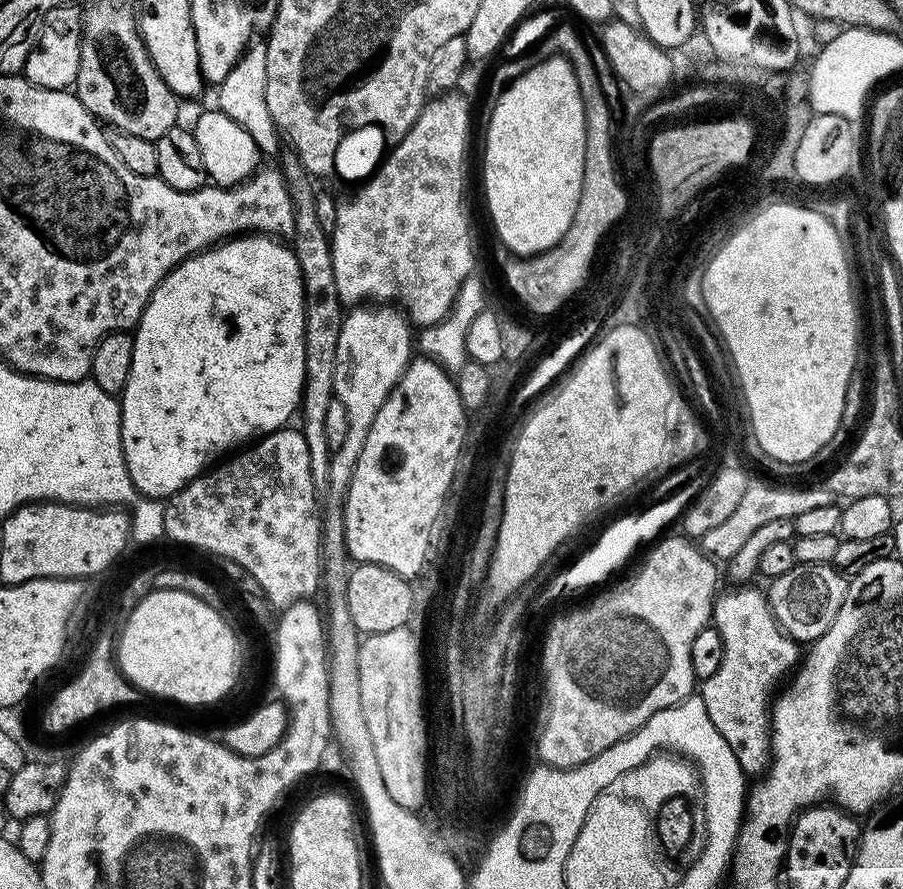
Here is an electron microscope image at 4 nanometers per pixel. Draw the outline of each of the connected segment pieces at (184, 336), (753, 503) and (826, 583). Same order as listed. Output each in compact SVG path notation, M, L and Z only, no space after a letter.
M241 234L229 238L215 248L209 248L206 252L191 256L189 260L183 260L154 290L139 324L134 329L134 358L130 362L130 378L126 382L120 400L120 441L124 451L124 465L130 474L130 482L143 496L161 502L167 501L168 497L185 488L189 482L196 479L209 466L215 465L225 454L247 445L253 438L277 432L291 421L288 419L292 415L294 417L297 415L300 397L304 394L306 370L304 283L298 258L287 243L279 243L284 242L267 234Z
M749 482L746 486L746 494L738 502L736 509L730 513L730 518L725 518L719 526L714 526L714 530L706 530L704 536L699 537L698 544L705 556L711 556L713 561L727 562L734 558L742 542L754 534L765 522L775 520L795 521L798 514L805 510L814 510L814 506L826 506L833 503L834 497L827 487L820 488L775 488L772 484L756 484Z
M796 563L794 570L782 574L782 578L774 578L767 587L766 595L770 602L770 610L781 628L797 642L811 642L817 640L822 634L826 634L826 630L830 630L830 622L838 618L838 610L842 610L842 602L848 593L848 580L831 564Z

